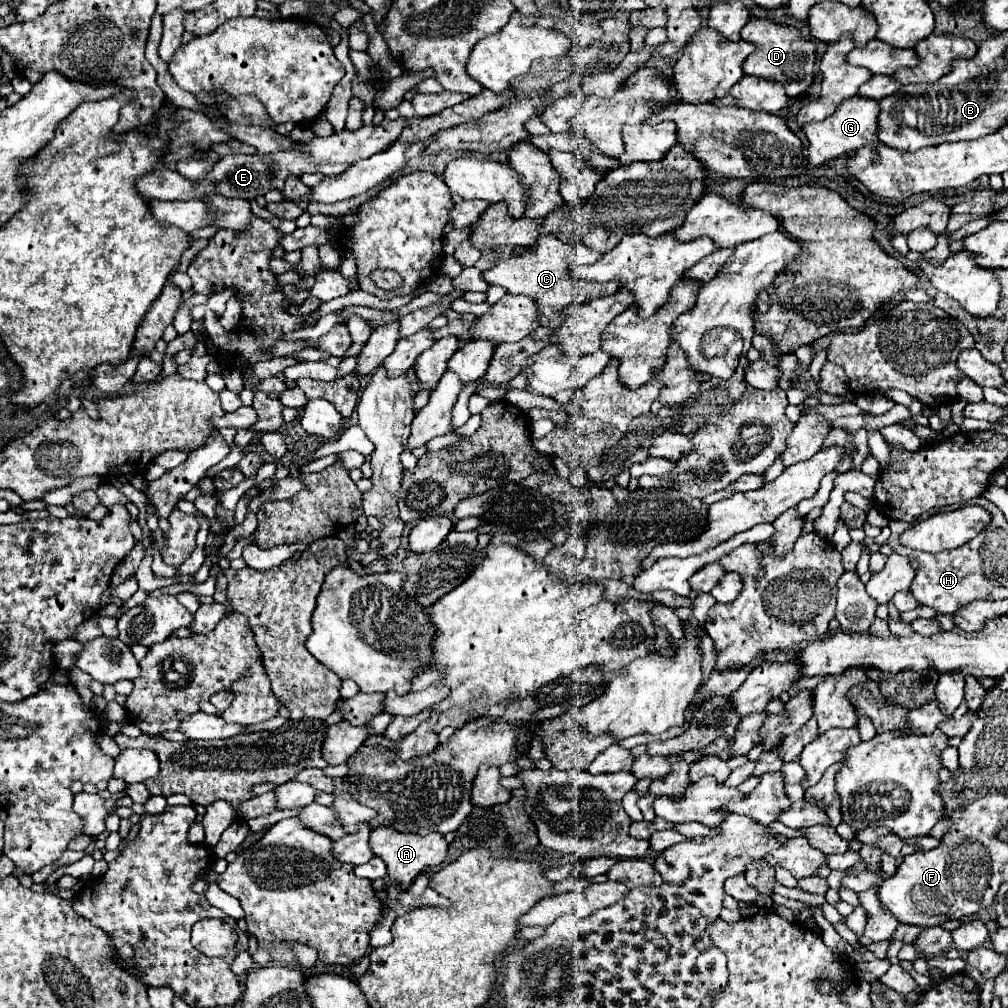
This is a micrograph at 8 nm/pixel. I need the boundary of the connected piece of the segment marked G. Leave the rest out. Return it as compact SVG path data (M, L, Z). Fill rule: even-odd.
M850 98L850 102L842 102L842 106L838 106L838 110L822 120L822 122L808 122L802 126L802 132L808 138L808 150L816 152L816 166L834 160L842 154L848 154L856 148L866 146L868 142L876 142L876 130L878 130L878 112L880 106L876 100L868 100L868 98Z

